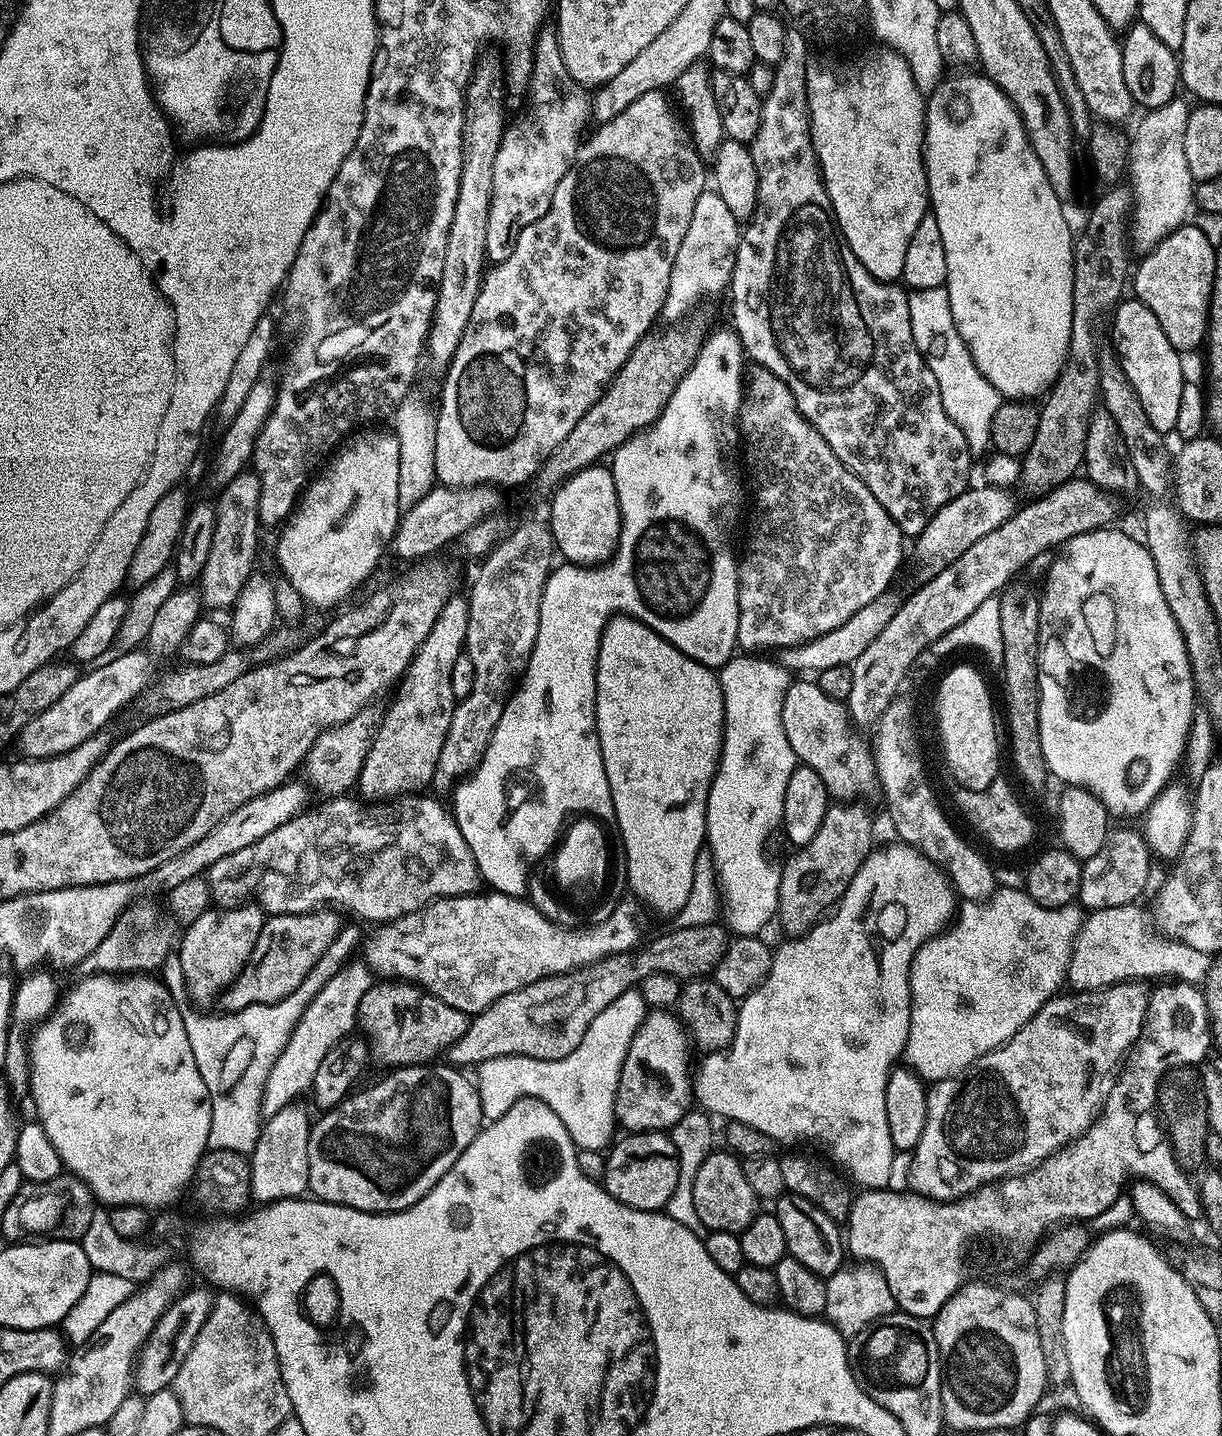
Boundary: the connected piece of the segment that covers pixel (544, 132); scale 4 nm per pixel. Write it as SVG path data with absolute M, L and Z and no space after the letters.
M540 36L535 49L533 86L532 100L536 105L532 108L532 121L524 129L509 127L498 146L498 158L494 158L494 190L490 222L486 226L486 254L492 264L510 258L518 234L550 210L554 190L570 170L576 149L582 143L584 122L590 118L589 93L570 78L560 50L548 50L546 40Z

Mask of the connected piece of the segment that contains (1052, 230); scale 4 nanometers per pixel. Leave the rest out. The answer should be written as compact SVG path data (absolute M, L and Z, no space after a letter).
M964 70L961 76L949 75L940 81L940 85L931 92L926 100L924 114L924 169L928 175L928 198L931 215L936 217L938 230L942 233L942 246L946 250L946 270L948 279L946 287L950 298L950 314L954 314L954 326L958 326L958 334L962 334L962 342L970 350L978 370L1000 392L1001 397L1010 400L1028 400L1047 393L1052 383L1058 378L1062 366L1066 362L1066 354L1070 346L1070 322L1072 321L1072 295L1074 294L1074 228L1068 225L1064 217L1065 205L1054 194L1054 186L1050 186L1050 178L1046 178L1046 170L1042 170L1042 162L1038 162L1038 154L1028 141L1022 118L1016 107L1006 98L1006 94L989 76L976 70Z

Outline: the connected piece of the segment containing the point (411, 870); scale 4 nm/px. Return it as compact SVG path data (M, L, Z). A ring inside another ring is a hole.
M345 794L325 799L317 808L309 807L253 845L214 862L206 872L211 903L216 908L236 908L251 901L256 888L260 907L274 916L331 910L360 922L373 920L373 925L379 926L425 908L441 896L473 895L482 881L462 830L445 805L443 808L434 797L420 795L424 794L365 802Z

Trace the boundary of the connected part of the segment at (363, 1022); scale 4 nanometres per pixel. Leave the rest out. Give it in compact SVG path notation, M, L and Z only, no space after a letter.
M395 978L373 983L360 1003L359 1027L371 1051L388 1066L428 1064L435 1056L443 1057L452 1044L462 1038L470 1021L469 1013L446 1006L442 998L425 992L418 984Z

